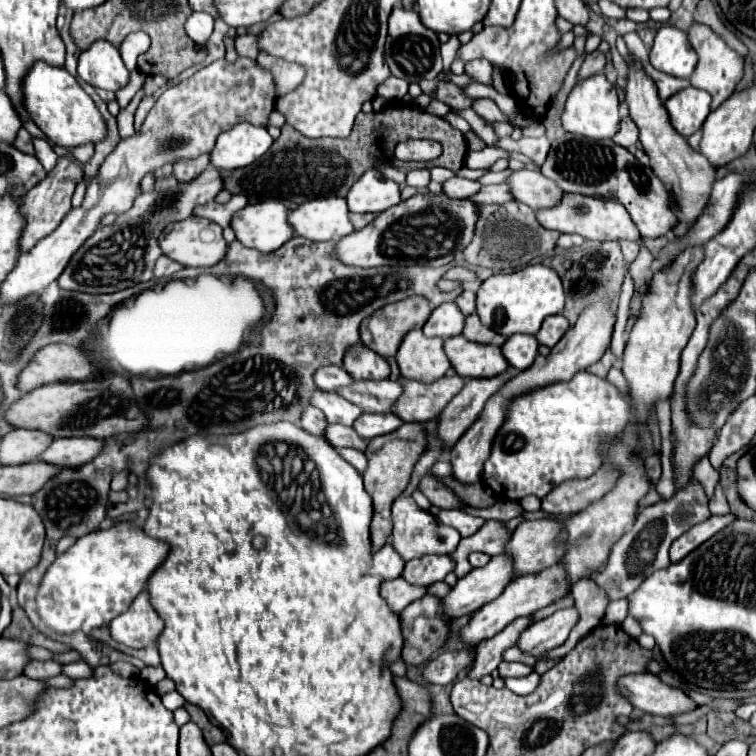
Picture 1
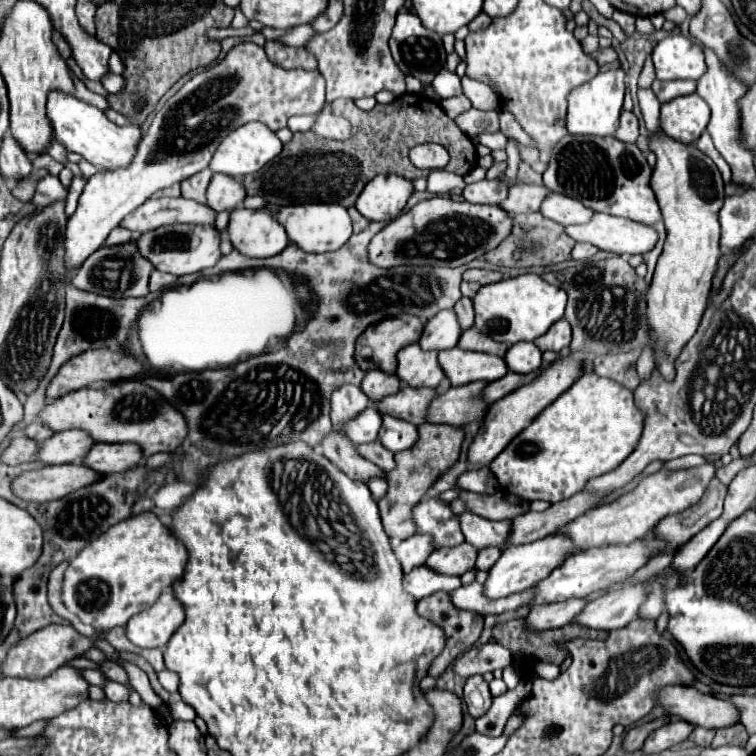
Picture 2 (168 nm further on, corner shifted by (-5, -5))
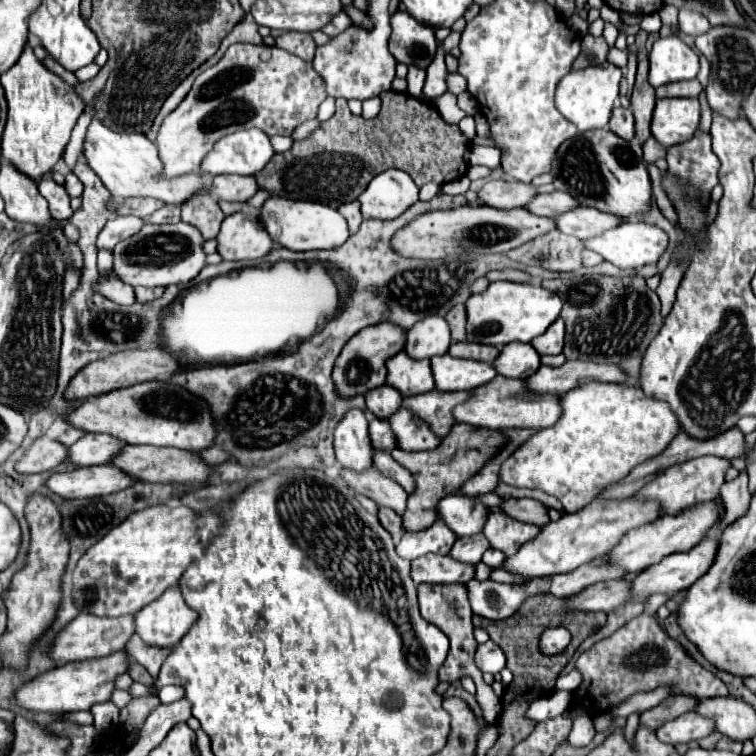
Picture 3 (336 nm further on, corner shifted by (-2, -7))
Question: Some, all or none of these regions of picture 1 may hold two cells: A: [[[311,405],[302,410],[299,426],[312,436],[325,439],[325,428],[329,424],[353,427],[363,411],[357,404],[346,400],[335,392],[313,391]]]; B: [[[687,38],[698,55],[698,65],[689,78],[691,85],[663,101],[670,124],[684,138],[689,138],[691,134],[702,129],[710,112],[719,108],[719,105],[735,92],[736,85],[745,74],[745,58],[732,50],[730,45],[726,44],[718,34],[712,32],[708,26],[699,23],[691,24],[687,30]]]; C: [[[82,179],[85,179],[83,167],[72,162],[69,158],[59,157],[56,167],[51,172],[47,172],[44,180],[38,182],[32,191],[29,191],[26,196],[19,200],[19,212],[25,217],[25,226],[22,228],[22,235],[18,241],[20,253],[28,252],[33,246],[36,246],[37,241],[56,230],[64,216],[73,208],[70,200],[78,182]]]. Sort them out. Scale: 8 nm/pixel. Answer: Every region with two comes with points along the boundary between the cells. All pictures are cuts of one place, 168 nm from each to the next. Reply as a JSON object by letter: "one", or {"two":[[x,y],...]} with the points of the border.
{"A":{"two":[[311,405],[317,407],[329,423]]},"B":{"two":[[691,85],[703,89],[711,97],[710,111]]},"C":"one"}

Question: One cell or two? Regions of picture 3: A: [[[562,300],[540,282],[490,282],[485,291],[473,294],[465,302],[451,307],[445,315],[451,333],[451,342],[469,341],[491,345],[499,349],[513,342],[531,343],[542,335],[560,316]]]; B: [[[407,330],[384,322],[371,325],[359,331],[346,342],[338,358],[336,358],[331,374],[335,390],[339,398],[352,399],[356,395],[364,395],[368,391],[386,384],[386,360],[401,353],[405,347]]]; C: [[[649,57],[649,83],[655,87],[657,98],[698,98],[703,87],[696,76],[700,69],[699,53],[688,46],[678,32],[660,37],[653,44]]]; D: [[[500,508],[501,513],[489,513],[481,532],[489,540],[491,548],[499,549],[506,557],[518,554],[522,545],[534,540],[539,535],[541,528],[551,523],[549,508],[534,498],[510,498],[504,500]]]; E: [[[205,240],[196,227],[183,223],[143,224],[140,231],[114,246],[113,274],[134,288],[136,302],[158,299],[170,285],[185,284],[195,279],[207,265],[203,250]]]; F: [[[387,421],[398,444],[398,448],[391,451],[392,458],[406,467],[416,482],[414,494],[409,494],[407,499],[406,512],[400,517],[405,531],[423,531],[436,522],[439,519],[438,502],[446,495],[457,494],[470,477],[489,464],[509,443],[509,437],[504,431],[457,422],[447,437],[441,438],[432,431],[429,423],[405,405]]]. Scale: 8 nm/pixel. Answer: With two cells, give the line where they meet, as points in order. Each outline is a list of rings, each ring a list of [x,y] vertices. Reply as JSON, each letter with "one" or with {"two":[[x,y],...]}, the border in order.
{"A":{"two":[[465,304],[465,336],[467,339]]},"B":"one","C":{"two":[[695,78],[666,82],[655,88]]},"D":{"two":[[502,512],[517,520],[537,524],[540,528]]},"E":{"two":[[134,288],[138,285],[148,287],[162,286],[164,288]]},"F":{"two":[[441,438],[439,445],[430,449],[413,451],[398,448]]}}

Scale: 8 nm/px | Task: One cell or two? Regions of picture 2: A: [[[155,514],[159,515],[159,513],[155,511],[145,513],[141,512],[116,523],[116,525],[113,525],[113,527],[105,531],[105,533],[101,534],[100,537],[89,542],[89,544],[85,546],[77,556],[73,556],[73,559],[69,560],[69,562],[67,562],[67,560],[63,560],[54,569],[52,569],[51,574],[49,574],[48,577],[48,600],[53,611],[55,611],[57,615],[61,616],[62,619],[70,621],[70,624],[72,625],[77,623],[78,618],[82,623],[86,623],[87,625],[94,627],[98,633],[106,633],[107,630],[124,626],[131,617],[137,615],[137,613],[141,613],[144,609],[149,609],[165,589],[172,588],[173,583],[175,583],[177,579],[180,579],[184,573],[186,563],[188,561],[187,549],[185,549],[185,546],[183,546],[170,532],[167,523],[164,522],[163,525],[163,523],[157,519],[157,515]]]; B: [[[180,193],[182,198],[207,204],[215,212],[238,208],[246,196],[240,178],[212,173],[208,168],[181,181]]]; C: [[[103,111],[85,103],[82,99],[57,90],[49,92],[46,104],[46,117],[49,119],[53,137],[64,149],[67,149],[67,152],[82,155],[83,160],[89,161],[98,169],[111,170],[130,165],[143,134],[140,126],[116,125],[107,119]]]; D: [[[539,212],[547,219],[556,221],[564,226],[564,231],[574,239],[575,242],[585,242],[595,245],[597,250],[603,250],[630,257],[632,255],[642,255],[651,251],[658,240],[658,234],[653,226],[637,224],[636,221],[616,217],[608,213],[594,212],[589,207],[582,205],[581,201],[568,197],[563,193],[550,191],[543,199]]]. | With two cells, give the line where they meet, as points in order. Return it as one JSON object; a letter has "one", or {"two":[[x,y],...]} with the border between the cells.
{"A":{"two":[[68,562],[63,573],[59,596],[61,603],[78,617]]},"B":{"two":[[213,173],[205,189],[206,203]]},"C":"one","D":{"two":[[594,212],[583,223],[564,226]]}}

